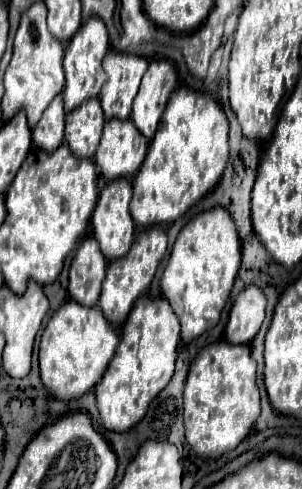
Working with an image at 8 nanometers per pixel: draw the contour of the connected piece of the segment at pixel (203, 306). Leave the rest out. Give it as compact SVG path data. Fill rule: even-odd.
M217 206L191 218L179 232L167 268L161 278L161 292L173 306L181 322L181 340L191 342L211 330L225 308L229 292L241 264L241 240L233 226L231 214Z

